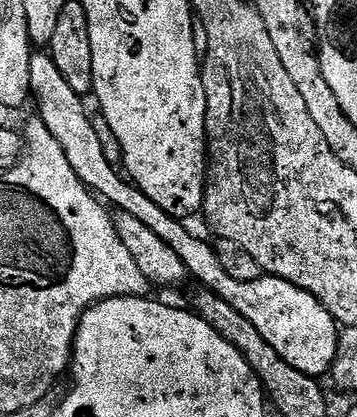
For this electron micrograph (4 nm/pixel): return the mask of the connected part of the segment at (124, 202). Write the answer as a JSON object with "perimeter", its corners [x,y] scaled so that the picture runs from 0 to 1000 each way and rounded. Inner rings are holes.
{"perimeter":[[[95,127],[84,134],[84,223],[90,247],[106,254],[106,276],[118,283],[120,300],[129,302],[126,321],[148,333],[157,348],[168,348],[168,357],[179,357],[179,376],[190,376],[190,396],[202,396],[202,415],[213,415],[213,424],[224,424],[230,441],[255,463],[277,480],[305,489],[319,506],[370,511],[370,520],[381,520],[395,537],[415,540],[415,549],[426,549],[426,559],[437,559],[437,568],[448,568],[448,578],[459,578],[459,588],[476,590],[493,607],[493,616],[504,616],[504,626],[515,626],[524,662],[535,671],[546,669],[555,683],[574,695],[605,703],[619,717],[639,722],[639,731],[650,731],[650,741],[661,741],[661,751],[683,751],[683,760],[695,760],[695,770],[706,770],[717,799],[728,799],[728,808],[739,808],[739,818],[751,818],[751,827],[762,827],[762,837],[773,837],[773,847],[784,847],[784,856],[796,856],[796,866],[807,866],[807,875],[818,875],[818,885],[840,885],[840,894],[854,899],[902,904],[910,890],[916,897],[933,882],[947,835],[952,777],[936,767],[930,751],[919,751],[919,741],[908,741],[908,731],[896,731],[896,722],[885,722],[885,712],[874,712],[874,703],[863,703],[807,674],[779,669],[768,659],[737,657],[734,667],[717,674],[661,674],[661,664],[639,664],[639,655],[627,655],[627,635],[616,635],[611,612],[585,580],[577,585],[571,576],[552,573],[521,547],[524,537],[513,528],[487,525],[471,511],[459,511],[459,501],[448,501],[448,492],[437,492],[437,482],[415,482],[415,472],[403,472],[398,456],[378,448],[361,427],[345,424],[339,417],[331,422],[319,412],[328,410],[322,393],[308,391],[291,376],[289,350],[280,348],[280,336],[269,329],[261,307],[255,269],[241,269],[241,257],[230,249],[238,247],[232,230],[218,228],[213,213],[202,213],[202,204],[190,204],[190,194],[179,194],[179,182],[171,180],[168,165],[157,165],[157,156],[134,127]]]}

